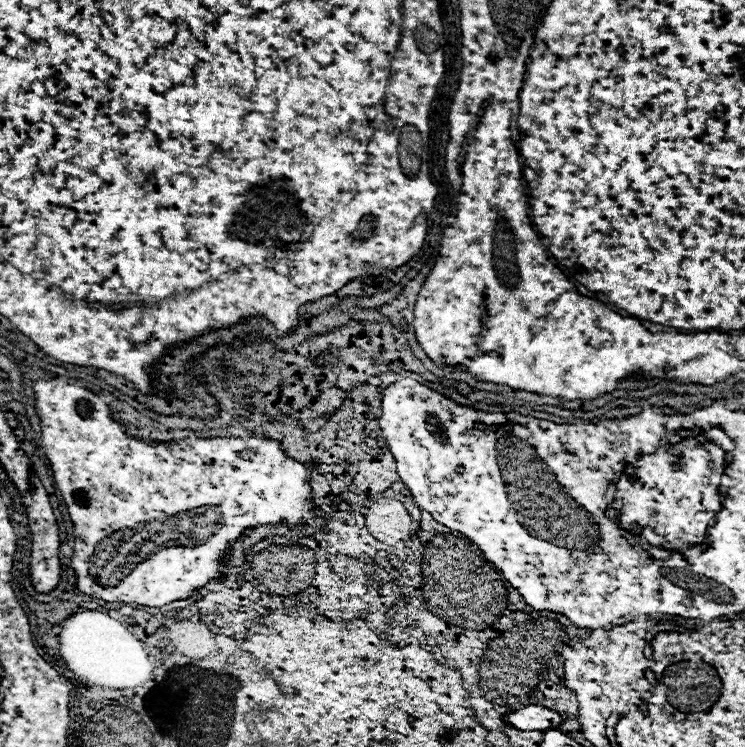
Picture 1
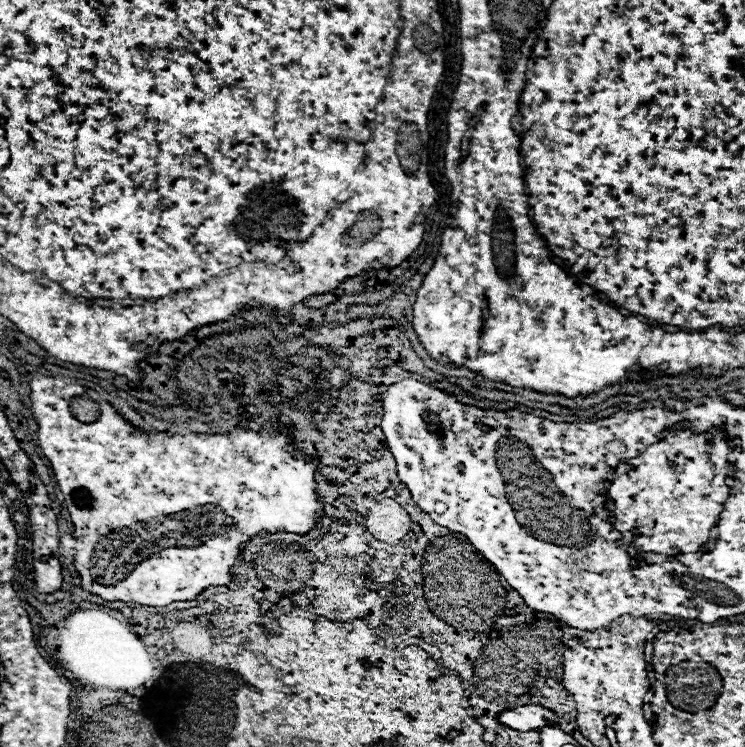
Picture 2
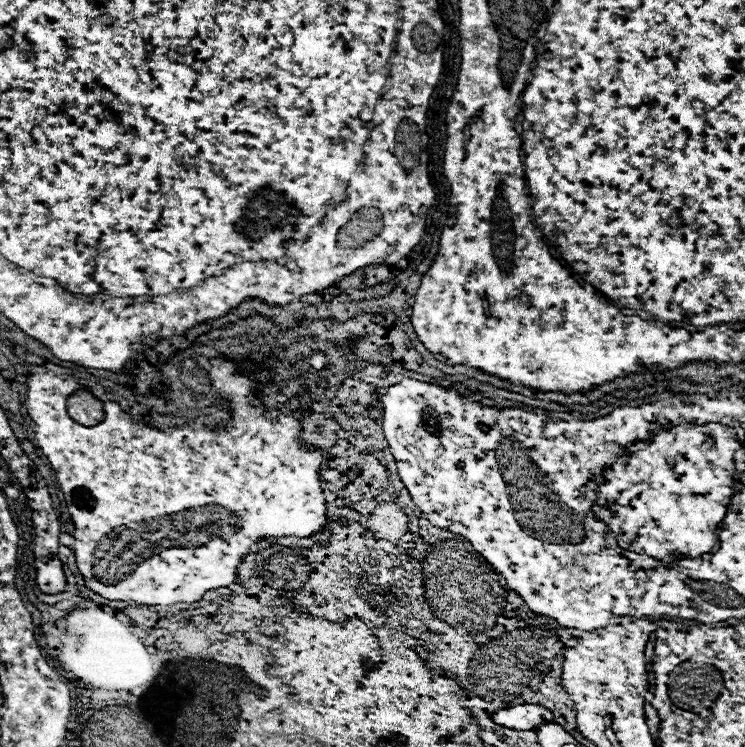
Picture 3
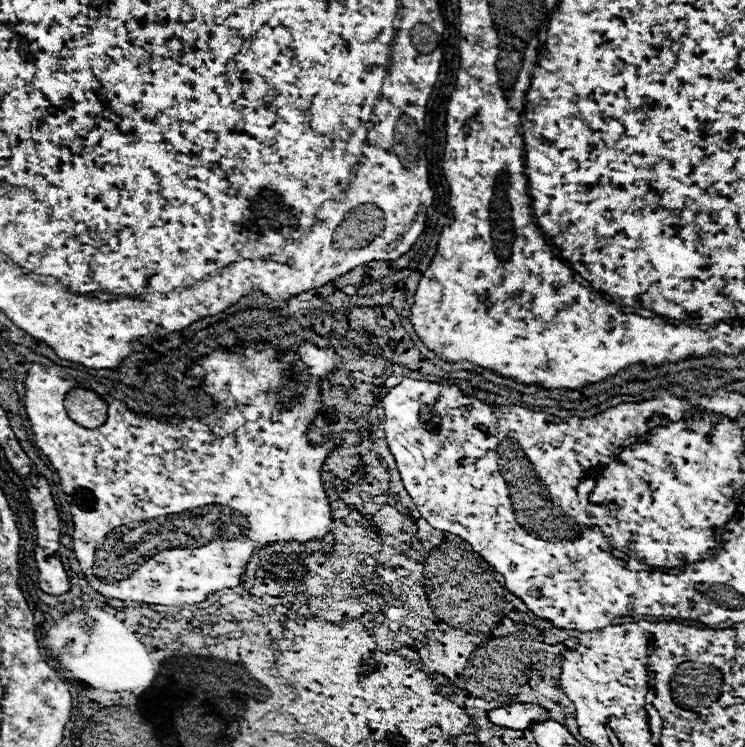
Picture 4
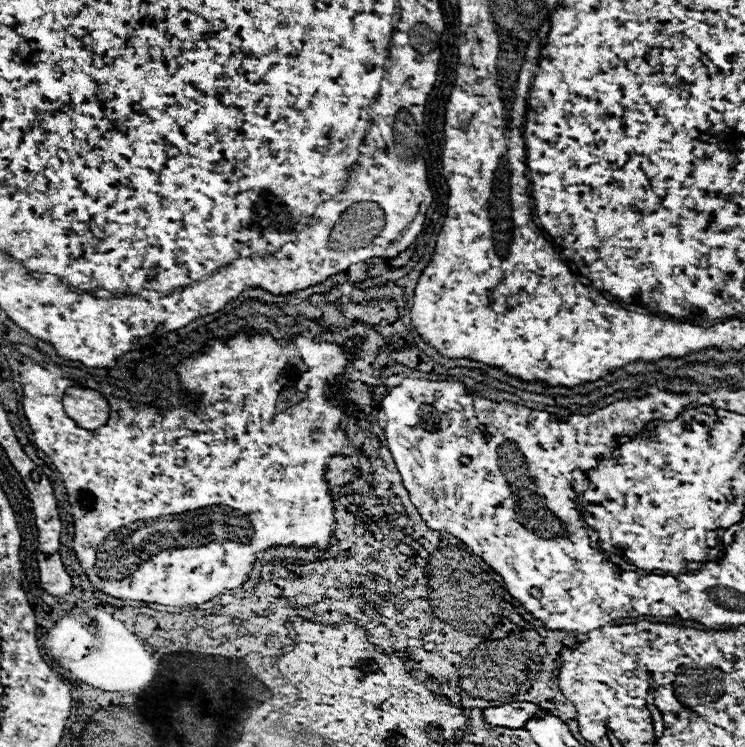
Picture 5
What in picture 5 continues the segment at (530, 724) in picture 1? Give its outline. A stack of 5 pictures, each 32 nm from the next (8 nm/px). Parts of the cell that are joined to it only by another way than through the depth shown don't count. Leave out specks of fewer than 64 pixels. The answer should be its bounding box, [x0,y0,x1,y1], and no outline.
[484,702,546,728]

